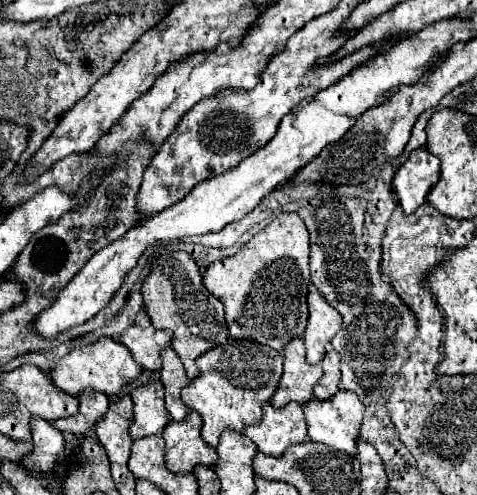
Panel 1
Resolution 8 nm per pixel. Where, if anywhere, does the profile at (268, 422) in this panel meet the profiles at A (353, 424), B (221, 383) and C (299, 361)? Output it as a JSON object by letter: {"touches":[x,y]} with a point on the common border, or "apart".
{"A":{"touches":[305,423]},"B":{"touches":[261,417]},"C":{"touches":[284,405]}}

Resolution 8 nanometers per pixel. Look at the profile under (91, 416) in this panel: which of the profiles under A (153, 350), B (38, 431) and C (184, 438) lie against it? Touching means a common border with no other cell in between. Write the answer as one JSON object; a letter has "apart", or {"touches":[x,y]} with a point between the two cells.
{"A":"apart","B":{"touches":[56,428]},"C":"apart"}

